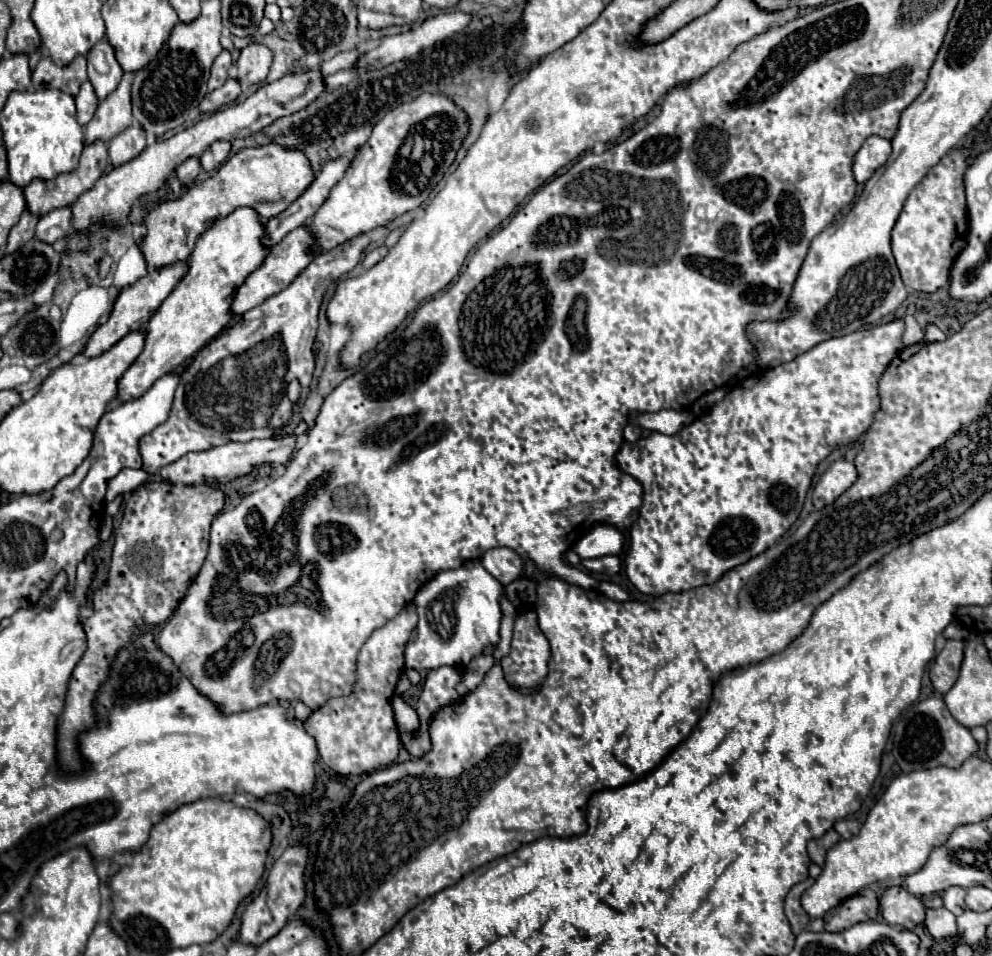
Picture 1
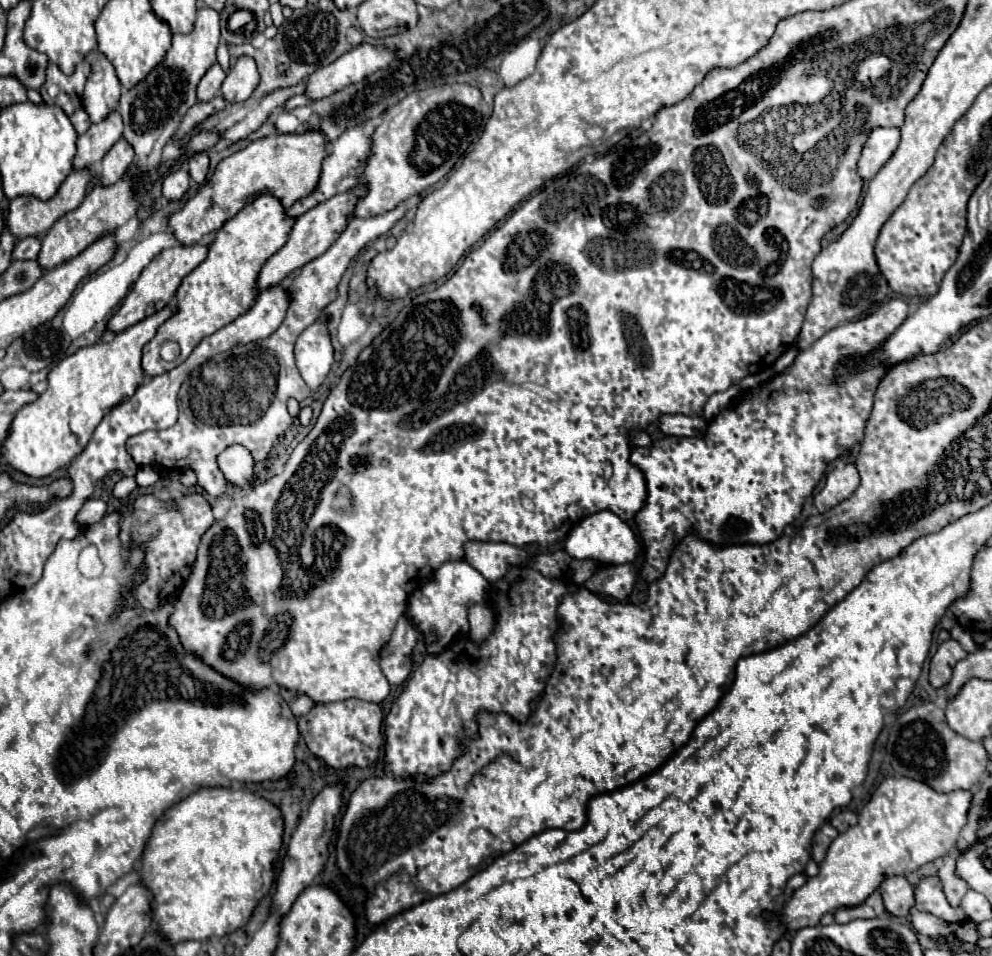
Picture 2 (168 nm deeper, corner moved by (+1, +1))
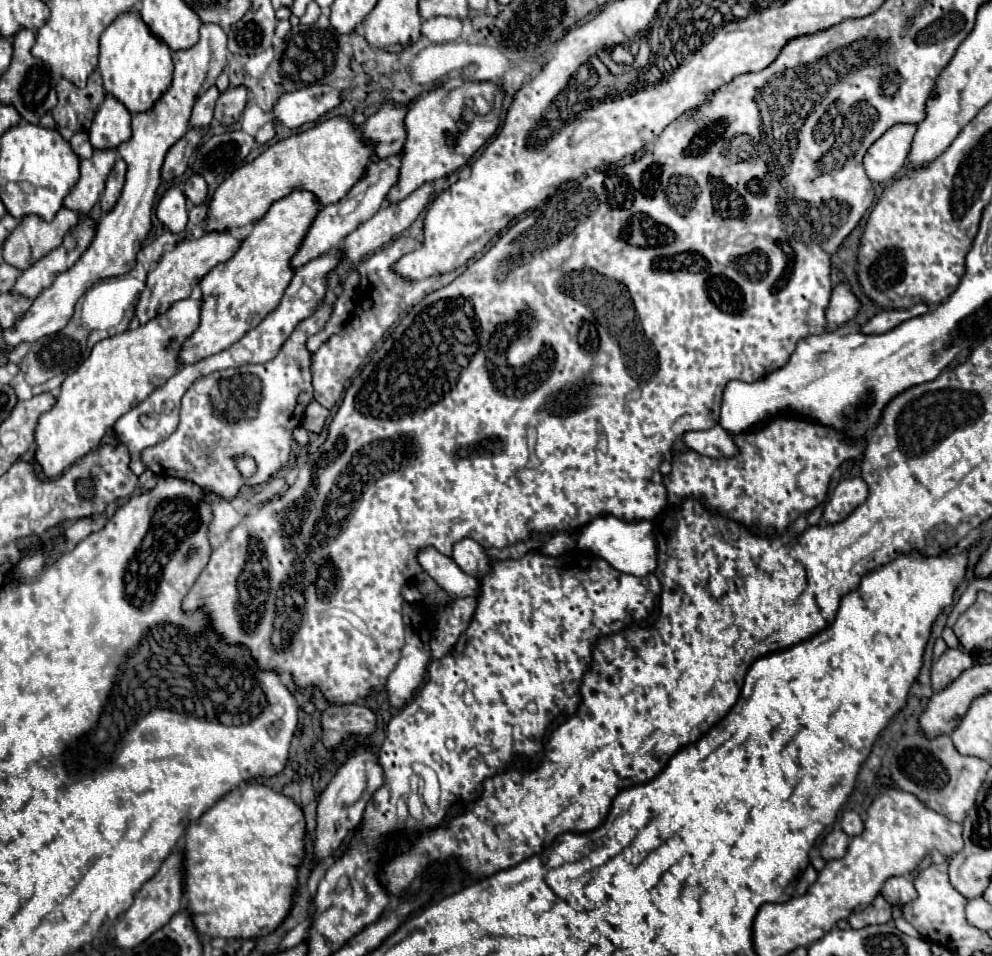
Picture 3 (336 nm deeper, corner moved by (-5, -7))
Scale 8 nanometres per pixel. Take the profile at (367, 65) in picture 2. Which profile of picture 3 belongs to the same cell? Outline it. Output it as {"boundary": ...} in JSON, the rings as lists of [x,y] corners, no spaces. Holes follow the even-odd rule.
{"boundary":[[[312,85],[300,91],[284,93],[272,109],[274,123],[286,129],[298,129],[332,111],[336,105],[340,105],[340,101],[342,91],[324,85]]]}

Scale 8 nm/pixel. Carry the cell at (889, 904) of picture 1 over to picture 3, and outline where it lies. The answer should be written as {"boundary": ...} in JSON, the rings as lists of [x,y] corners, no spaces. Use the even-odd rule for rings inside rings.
{"boundary":[[[890,877],[882,887],[882,895],[890,905],[902,907],[916,897],[916,889],[908,877]]]}

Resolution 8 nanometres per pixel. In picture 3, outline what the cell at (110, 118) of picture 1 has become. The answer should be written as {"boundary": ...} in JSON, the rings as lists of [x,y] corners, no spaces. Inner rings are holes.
{"boundary":[[[94,151],[92,159],[80,161],[80,179],[64,199],[64,207],[88,215],[104,191],[106,177],[116,161],[116,151]]]}

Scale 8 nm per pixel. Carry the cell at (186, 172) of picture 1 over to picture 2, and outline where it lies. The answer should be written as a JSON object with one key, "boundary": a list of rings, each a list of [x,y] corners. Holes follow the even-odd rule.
{"boundary":[[[180,167],[180,169],[166,175],[164,185],[162,185],[162,193],[166,199],[180,199],[186,193],[188,183],[190,183],[190,173],[186,167]]]}

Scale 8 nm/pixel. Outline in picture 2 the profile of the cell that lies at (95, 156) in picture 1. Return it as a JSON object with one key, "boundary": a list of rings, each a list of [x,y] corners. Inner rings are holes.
{"boundary":[[[86,167],[86,169],[76,169],[72,171],[66,181],[60,185],[60,189],[56,191],[56,195],[48,201],[42,201],[38,197],[32,197],[32,195],[22,195],[22,197],[16,197],[10,201],[10,207],[8,207],[8,227],[10,231],[14,231],[16,239],[24,239],[26,235],[38,235],[38,237],[44,237],[46,231],[68,211],[76,209],[82,199],[86,197],[86,191],[88,191],[88,185],[92,183],[92,169]]]}

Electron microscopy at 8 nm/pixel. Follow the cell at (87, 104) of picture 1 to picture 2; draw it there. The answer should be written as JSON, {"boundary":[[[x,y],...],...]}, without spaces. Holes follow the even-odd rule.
{"boundary":[[[80,107],[78,111],[74,111],[74,115],[70,117],[70,121],[74,123],[74,129],[76,129],[80,135],[90,127],[90,117],[88,117],[88,113],[86,113],[84,107]]]}

